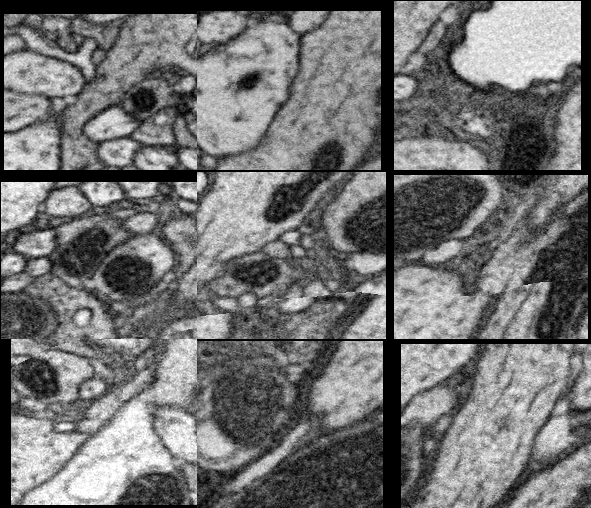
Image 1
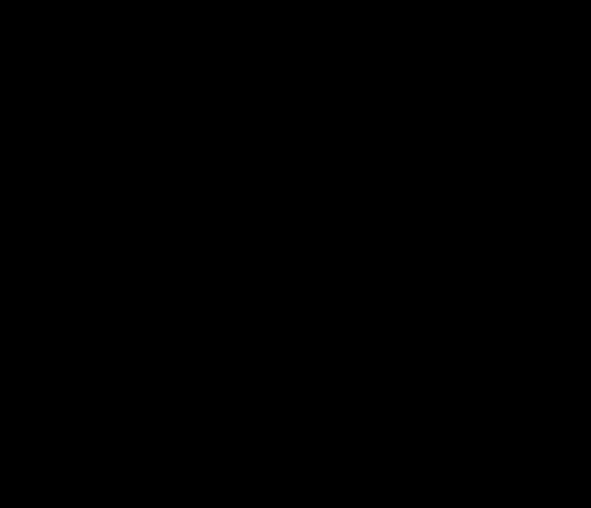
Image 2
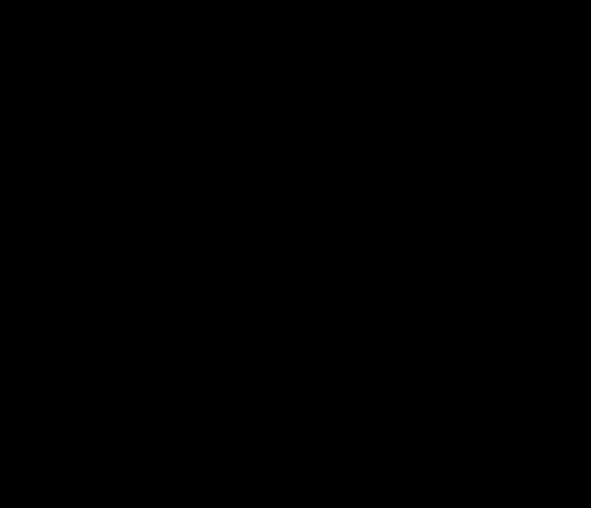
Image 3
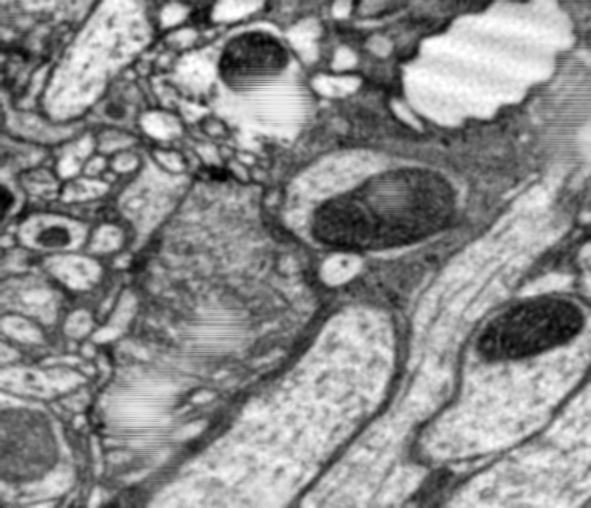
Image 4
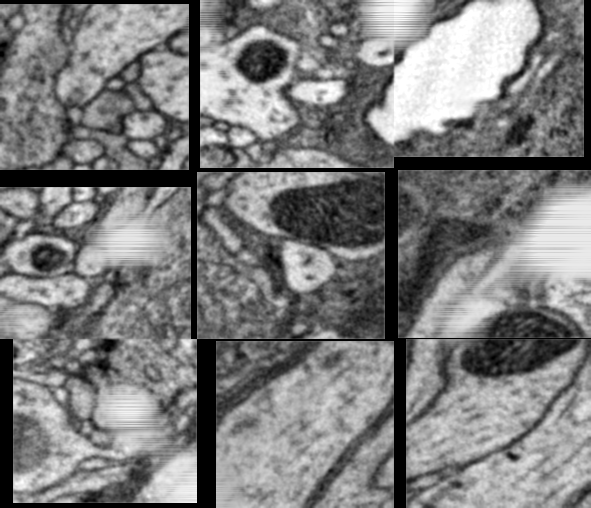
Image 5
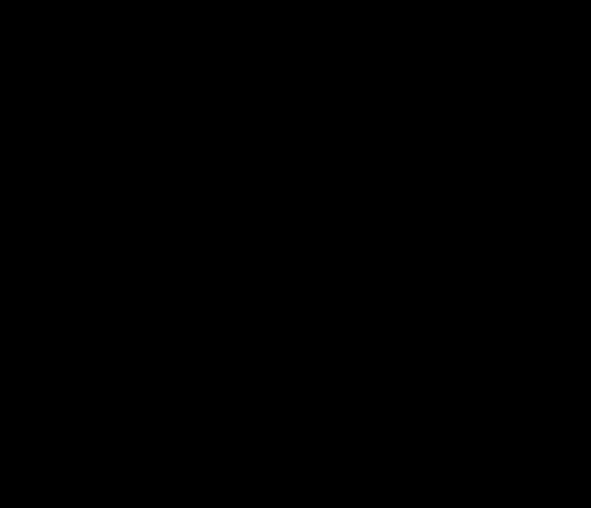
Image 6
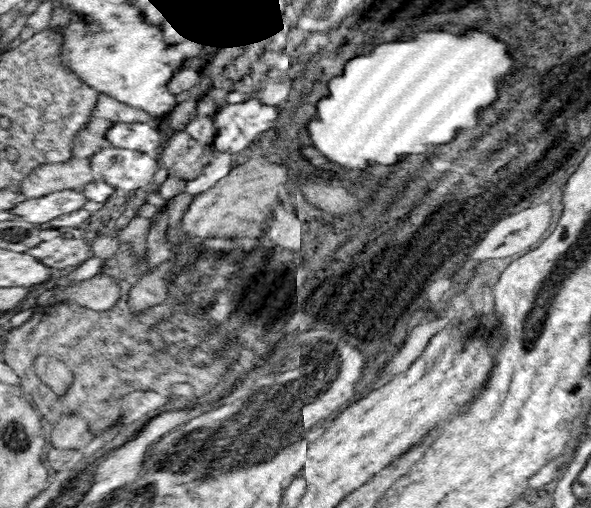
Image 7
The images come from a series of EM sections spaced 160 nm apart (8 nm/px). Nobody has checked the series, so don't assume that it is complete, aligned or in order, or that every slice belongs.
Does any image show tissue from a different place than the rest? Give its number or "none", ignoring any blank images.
none

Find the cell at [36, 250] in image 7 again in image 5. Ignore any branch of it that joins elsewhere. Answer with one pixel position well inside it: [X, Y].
[90, 260]

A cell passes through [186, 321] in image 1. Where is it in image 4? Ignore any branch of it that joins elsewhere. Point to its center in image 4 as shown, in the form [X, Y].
[79, 273]

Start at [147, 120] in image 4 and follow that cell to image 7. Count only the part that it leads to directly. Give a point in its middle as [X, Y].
[140, 137]

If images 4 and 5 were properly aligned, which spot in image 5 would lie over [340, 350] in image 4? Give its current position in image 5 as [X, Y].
[358, 350]

